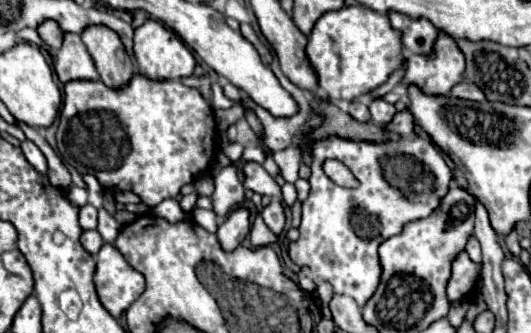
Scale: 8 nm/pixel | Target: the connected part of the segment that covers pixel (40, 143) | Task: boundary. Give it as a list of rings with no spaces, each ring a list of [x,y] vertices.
[[[18,124],[18,126],[20,126],[20,130],[26,134],[26,138],[32,140],[32,142],[42,150],[42,154],[46,156],[46,160],[48,160],[48,180],[50,180],[54,186],[58,186],[60,190],[66,190],[66,188],[72,184],[70,172],[68,172],[66,166],[60,162],[60,158],[54,154],[54,150],[50,148],[50,144],[48,144],[34,128],[30,128],[30,126],[26,126],[26,124]]]

